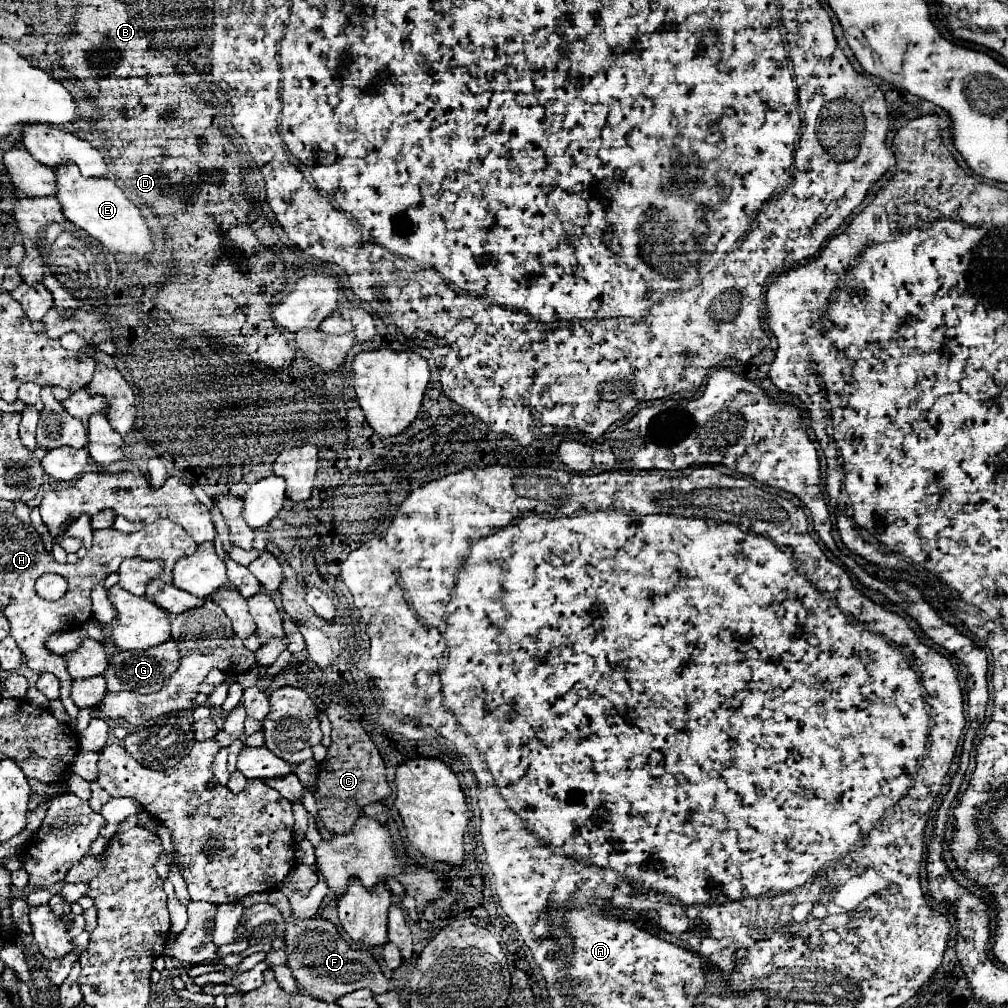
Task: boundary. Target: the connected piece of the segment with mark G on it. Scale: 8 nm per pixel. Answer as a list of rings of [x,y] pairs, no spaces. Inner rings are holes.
[[[165,642],[161,646],[153,646],[147,650],[129,650],[129,652],[117,652],[109,658],[109,664],[103,672],[103,678],[107,680],[107,690],[131,690],[131,692],[157,692],[169,676],[179,666],[179,652],[173,642]]]

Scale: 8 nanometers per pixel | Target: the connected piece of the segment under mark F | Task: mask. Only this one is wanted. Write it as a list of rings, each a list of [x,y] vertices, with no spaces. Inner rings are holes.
[[[277,890],[269,892],[269,904],[277,906],[285,918],[287,966],[293,970],[301,992],[325,1002],[335,1002],[341,994],[359,988],[369,988],[373,994],[383,994],[389,990],[389,980],[379,970],[379,964],[367,954],[363,946],[345,940],[329,920],[295,918],[289,900],[285,898],[285,894],[277,894]]]

